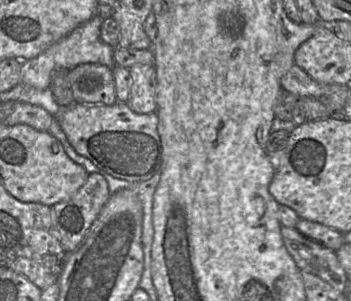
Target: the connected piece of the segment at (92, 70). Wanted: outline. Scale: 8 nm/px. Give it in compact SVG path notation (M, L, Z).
M82 63L68 72L76 103L112 105L117 102L111 68L95 63Z

